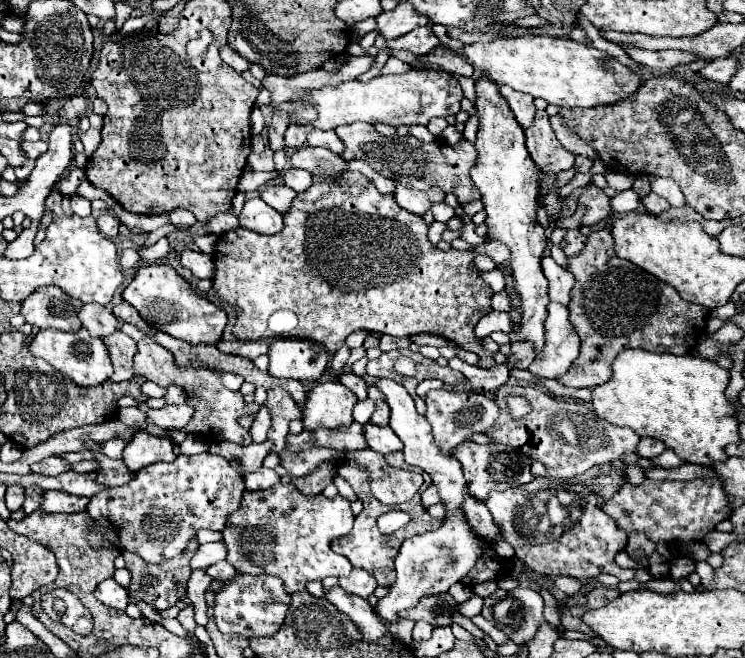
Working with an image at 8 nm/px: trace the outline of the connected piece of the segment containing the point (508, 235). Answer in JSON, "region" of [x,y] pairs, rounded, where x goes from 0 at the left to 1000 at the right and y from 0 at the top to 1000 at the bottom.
{"region":[[[646,117],[638,126],[640,135],[640,166],[643,166],[643,199],[638,226],[643,233],[640,251],[632,260],[632,272],[646,290],[646,305],[651,312],[651,342],[654,342],[654,366],[670,366],[683,375],[686,391],[681,394],[681,409],[686,412],[691,442],[699,460],[699,494],[697,512],[710,518],[721,540],[729,536],[729,515],[732,515],[732,482],[734,482],[734,421],[726,412],[726,388],[734,375],[732,348],[721,336],[721,293],[723,293],[723,257],[718,254],[707,223],[705,223],[705,202],[691,187],[681,153],[672,150],[667,129],[659,126],[654,117]]]}

